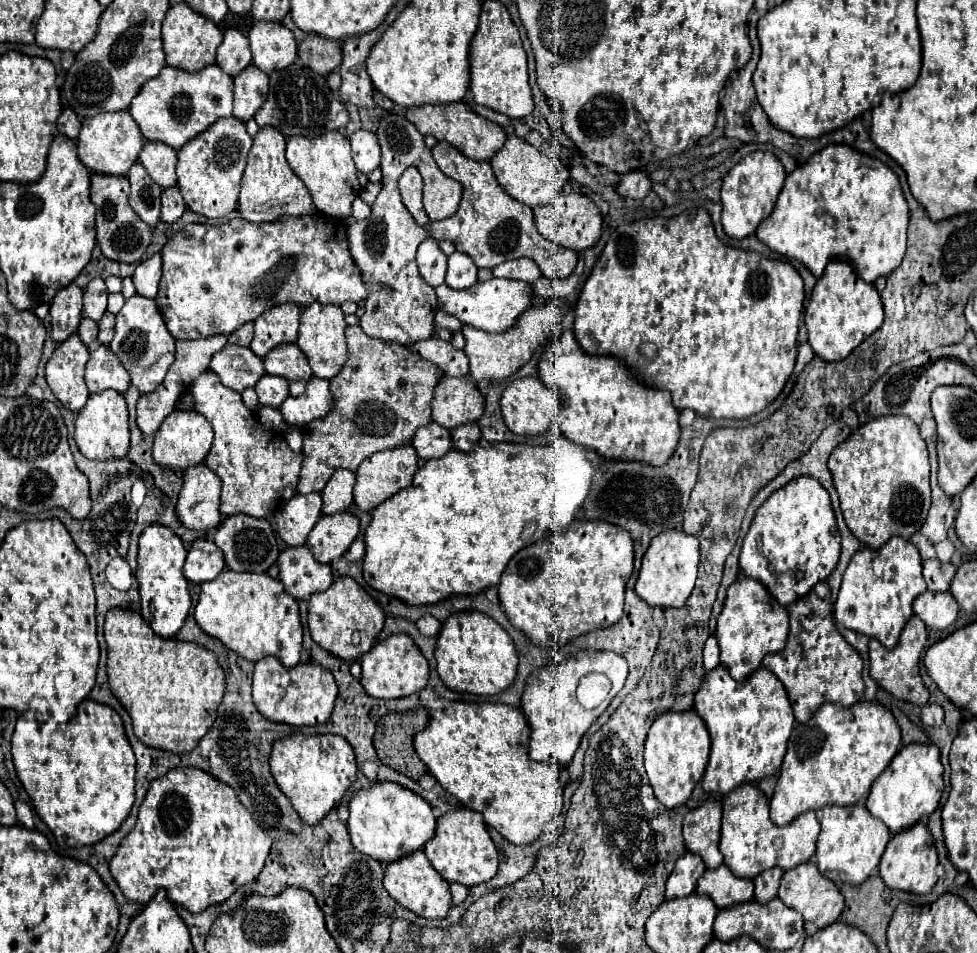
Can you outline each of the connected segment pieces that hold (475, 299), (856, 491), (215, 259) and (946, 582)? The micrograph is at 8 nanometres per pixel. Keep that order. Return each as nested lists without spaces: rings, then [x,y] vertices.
[[[494,277],[484,283],[478,281],[474,287],[464,289],[464,291],[450,289],[446,283],[442,283],[440,287],[436,287],[436,295],[438,295],[440,309],[458,317],[462,323],[478,327],[482,331],[500,333],[500,331],[508,331],[508,327],[512,327],[512,323],[516,323],[516,319],[532,305],[534,289],[526,281],[512,281],[512,279],[496,279]]]
[[[904,415],[870,419],[858,431],[854,431],[846,443],[832,451],[828,467],[840,497],[844,521],[862,545],[880,549],[890,537],[898,535],[902,539],[910,539],[910,535],[914,535],[922,527],[924,517],[930,509],[930,461],[926,443],[912,419],[906,419]]]
[[[308,215],[282,217],[278,223],[254,225],[234,219],[226,225],[186,225],[162,249],[162,281],[156,295],[156,307],[174,339],[204,339],[212,335],[230,335],[248,321],[254,321],[266,309],[282,303],[308,307],[314,301],[342,305],[344,301],[364,301],[368,289],[350,255],[344,221]]]
[[[938,559],[924,561],[924,579],[930,591],[948,591],[954,575],[956,567],[952,563],[942,563]]]

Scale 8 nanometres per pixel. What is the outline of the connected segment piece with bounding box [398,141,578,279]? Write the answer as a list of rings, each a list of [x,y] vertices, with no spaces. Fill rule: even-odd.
[[[438,141],[432,149],[434,159],[440,167],[440,171],[452,179],[456,179],[462,189],[462,201],[458,211],[444,219],[444,221],[436,221],[430,223],[428,215],[422,207],[422,187],[420,187],[420,171],[416,167],[408,167],[398,185],[400,185],[400,195],[402,195],[402,203],[406,205],[406,209],[412,213],[414,221],[418,225],[430,225],[430,233],[434,239],[442,241],[442,239],[450,239],[456,245],[456,251],[470,255],[470,259],[476,263],[476,267],[488,267],[494,269],[496,265],[508,261],[508,259],[518,259],[518,257],[528,257],[532,261],[536,261],[536,265],[542,269],[542,275],[546,275],[548,279],[566,279],[578,261],[576,251],[560,247],[556,243],[552,243],[550,239],[544,239],[534,225],[534,215],[532,209],[526,207],[524,203],[512,199],[504,189],[500,189],[492,167],[488,161],[474,161],[468,159],[466,155],[462,155],[458,149],[454,149],[452,145]]]

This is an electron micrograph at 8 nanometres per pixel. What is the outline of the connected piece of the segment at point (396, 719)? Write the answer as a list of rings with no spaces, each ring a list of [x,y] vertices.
[[[422,707],[404,711],[404,713],[390,711],[384,717],[380,717],[380,723],[376,723],[376,757],[378,757],[376,763],[392,767],[394,771],[400,771],[410,779],[420,779],[426,773],[426,765],[416,755],[412,741],[414,741],[414,735],[428,725],[428,719],[430,719],[428,711]]]

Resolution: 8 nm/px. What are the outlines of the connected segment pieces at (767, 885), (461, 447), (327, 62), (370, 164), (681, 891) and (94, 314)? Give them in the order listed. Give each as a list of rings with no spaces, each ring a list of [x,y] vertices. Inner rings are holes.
[[[772,867],[772,871],[764,871],[754,879],[756,891],[754,891],[754,901],[758,903],[768,903],[776,897],[778,887],[780,887],[780,879],[782,879],[784,871],[780,867]]]
[[[466,423],[462,427],[456,427],[450,431],[452,433],[452,443],[454,449],[458,451],[470,451],[474,445],[478,445],[480,441],[480,427],[476,423]]]
[[[306,35],[306,39],[298,45],[298,57],[308,69],[328,75],[342,63],[342,45],[320,35]]]
[[[356,131],[350,137],[352,145],[352,159],[360,173],[372,173],[380,165],[380,145],[374,133],[370,131]]]
[[[686,853],[684,857],[680,857],[674,865],[672,875],[666,881],[666,899],[680,899],[692,895],[696,891],[696,881],[702,877],[704,871],[704,861],[698,855]]]
[[[100,277],[92,279],[88,289],[84,291],[82,317],[98,321],[104,315],[104,311],[106,311],[106,297],[108,297],[108,289],[104,285],[104,279],[100,279]]]

